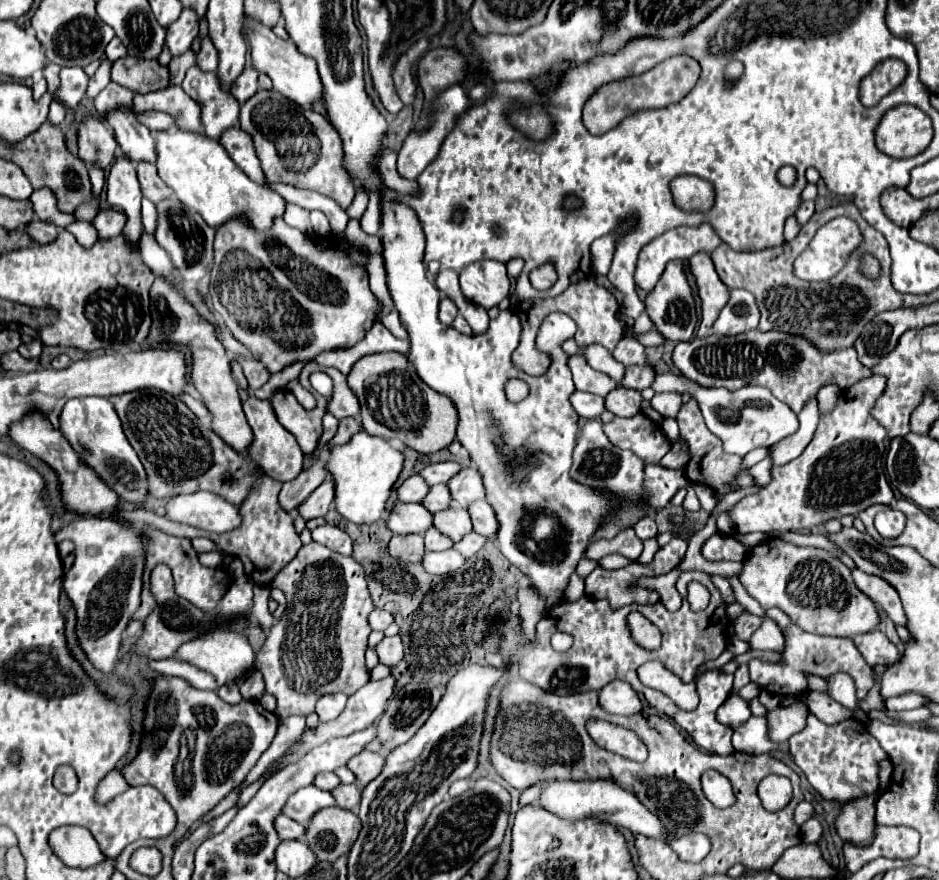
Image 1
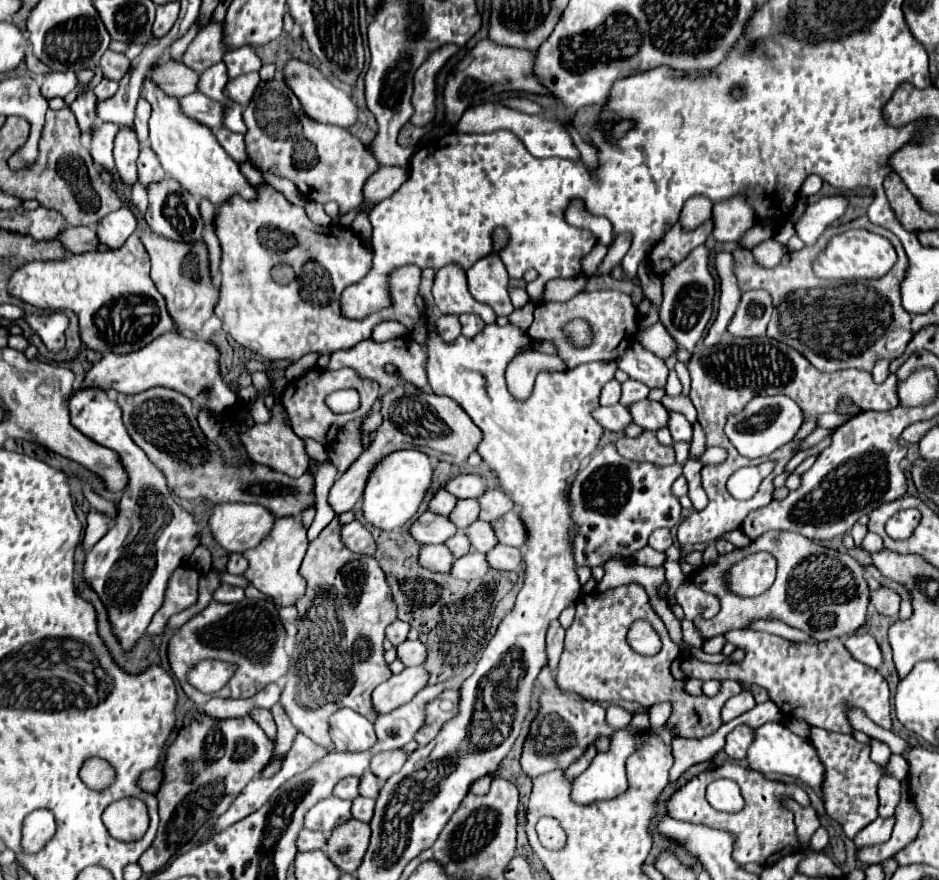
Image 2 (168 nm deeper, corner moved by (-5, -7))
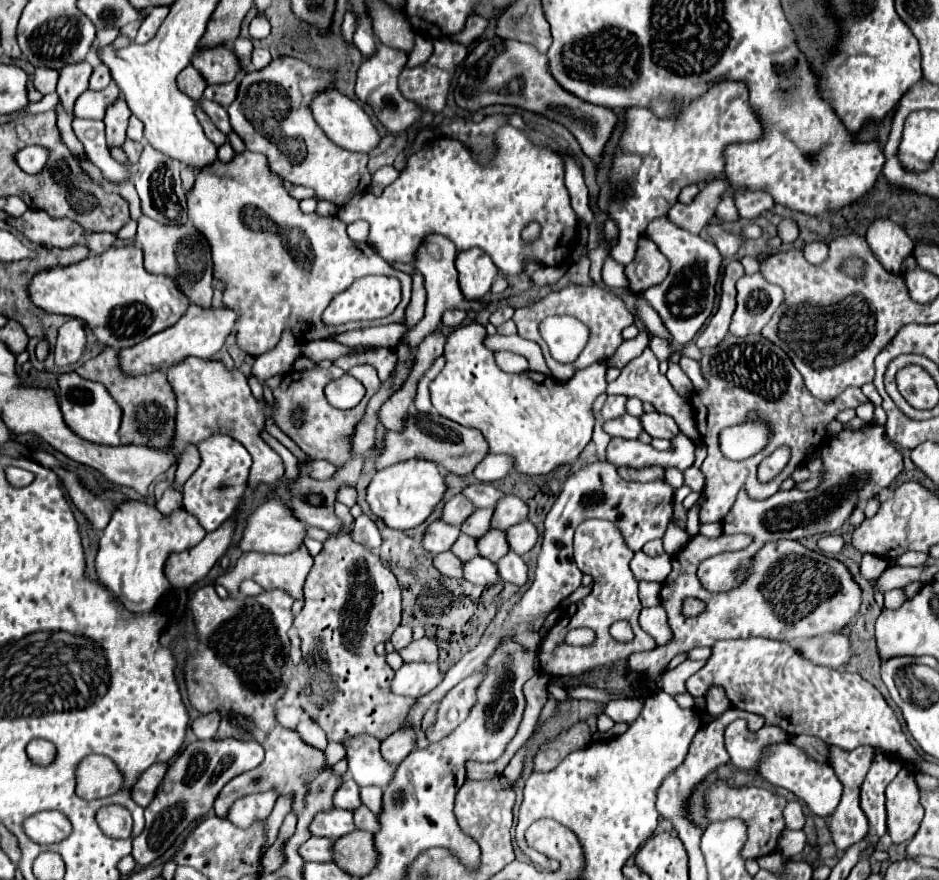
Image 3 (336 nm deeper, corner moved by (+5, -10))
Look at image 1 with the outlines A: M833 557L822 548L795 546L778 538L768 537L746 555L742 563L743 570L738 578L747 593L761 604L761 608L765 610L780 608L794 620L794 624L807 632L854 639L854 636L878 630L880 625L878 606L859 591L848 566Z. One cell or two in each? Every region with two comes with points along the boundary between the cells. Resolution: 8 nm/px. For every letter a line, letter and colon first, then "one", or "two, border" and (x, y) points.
A: one

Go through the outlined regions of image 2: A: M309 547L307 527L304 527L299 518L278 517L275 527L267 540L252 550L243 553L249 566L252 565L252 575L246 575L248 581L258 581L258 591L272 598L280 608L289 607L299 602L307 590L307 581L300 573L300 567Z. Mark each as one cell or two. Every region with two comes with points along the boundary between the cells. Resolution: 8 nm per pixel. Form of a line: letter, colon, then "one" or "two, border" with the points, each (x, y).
A: one

